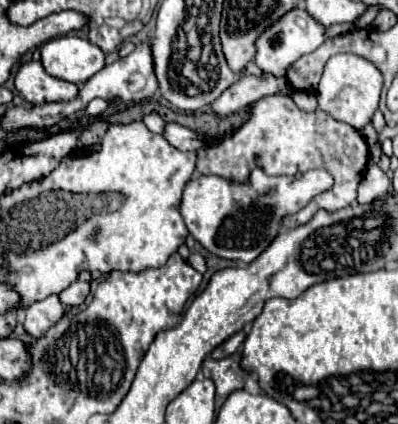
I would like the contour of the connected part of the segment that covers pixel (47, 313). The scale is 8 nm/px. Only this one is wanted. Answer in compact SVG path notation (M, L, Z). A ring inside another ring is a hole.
M47 296L41 302L35 302L25 308L25 330L35 338L43 338L51 326L55 326L65 316L65 306L59 296Z

